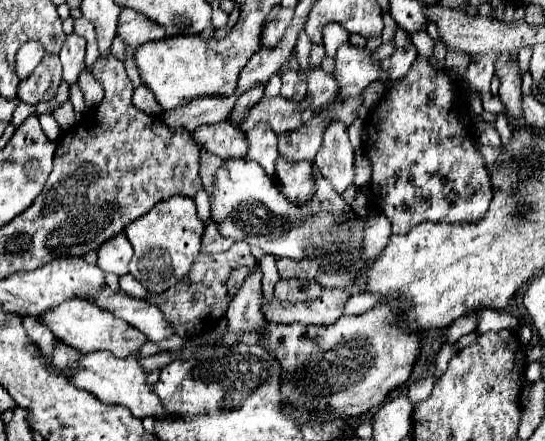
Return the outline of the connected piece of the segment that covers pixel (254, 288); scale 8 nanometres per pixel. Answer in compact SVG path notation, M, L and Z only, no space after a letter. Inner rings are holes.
M256 264L252 274L246 276L246 282L240 286L238 294L232 298L226 318L230 322L228 334L222 344L236 344L238 336L244 332L252 332L256 328L264 326L262 318L262 270Z

